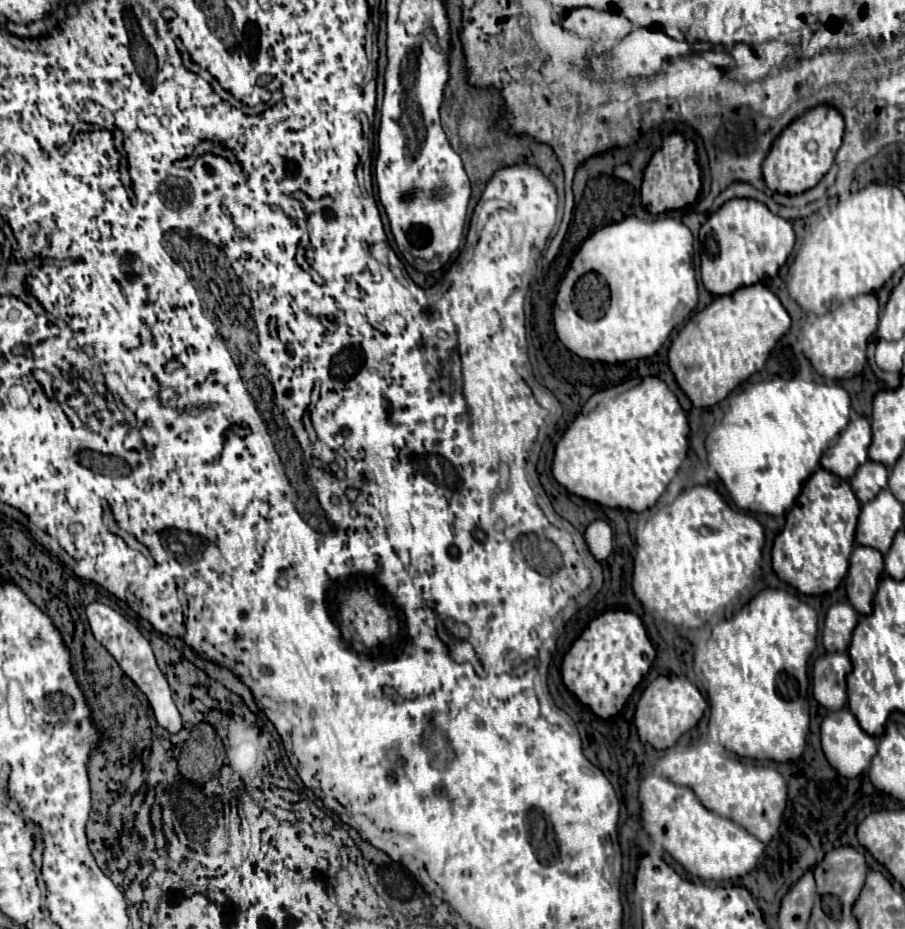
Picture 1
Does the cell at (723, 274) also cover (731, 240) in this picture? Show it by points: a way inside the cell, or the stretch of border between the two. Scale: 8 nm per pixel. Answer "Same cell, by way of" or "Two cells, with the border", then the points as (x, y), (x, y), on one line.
Same cell, by way of (726, 257)

